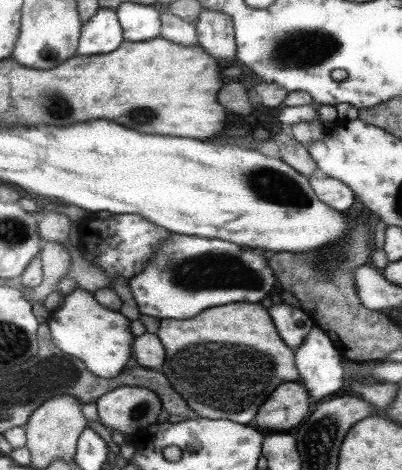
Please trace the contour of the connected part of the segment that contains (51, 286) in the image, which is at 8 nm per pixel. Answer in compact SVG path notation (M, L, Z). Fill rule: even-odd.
M43 242L38 257L43 275L39 284L41 290L21 290L29 303L41 303L51 291L58 290L57 283L66 276L72 262L67 247L56 242Z

